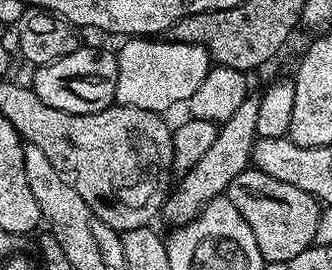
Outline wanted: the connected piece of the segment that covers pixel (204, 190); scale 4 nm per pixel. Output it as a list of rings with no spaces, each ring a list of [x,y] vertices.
[[[250,96],[242,100],[242,105],[230,116],[230,120],[219,123],[220,131],[210,144],[210,149],[202,155],[202,160],[190,168],[179,179],[180,183],[175,183],[174,189],[169,193],[164,202],[162,218],[169,222],[169,227],[184,226],[190,220],[194,220],[206,208],[210,200],[221,197],[227,191],[229,184],[244,170],[249,169],[252,161],[252,146],[256,143],[256,129],[258,128],[258,104],[259,97]]]

